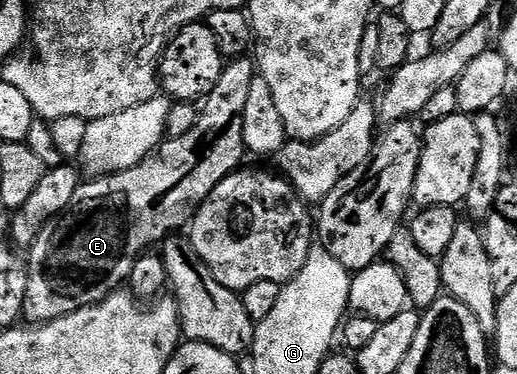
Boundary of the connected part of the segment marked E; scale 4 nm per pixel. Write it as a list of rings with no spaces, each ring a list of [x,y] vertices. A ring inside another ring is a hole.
[[[252,58],[229,59],[223,69],[223,77],[219,77],[219,85],[205,96],[195,125],[187,129],[183,137],[166,138],[152,155],[131,169],[82,182],[71,205],[49,220],[37,234],[32,247],[28,248],[29,276],[24,318],[30,324],[49,323],[67,313],[95,305],[113,294],[128,280],[131,269],[135,269],[135,261],[152,248],[149,247],[152,243],[160,244],[170,235],[180,232],[192,220],[211,189],[242,166],[241,158],[247,155],[243,141],[243,109],[254,78]]]

